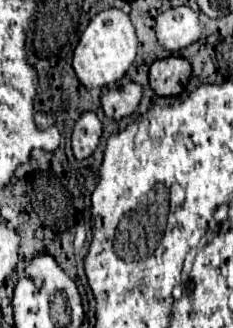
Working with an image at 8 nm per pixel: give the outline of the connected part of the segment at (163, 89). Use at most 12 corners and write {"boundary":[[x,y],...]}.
{"boundary":[[182,57],[154,61],[150,87],[176,97],[192,67]]}

